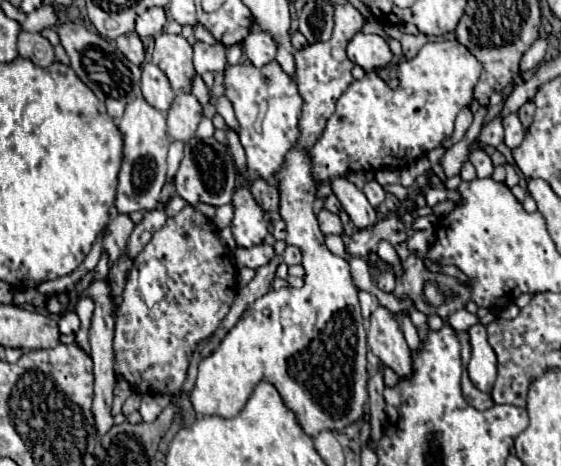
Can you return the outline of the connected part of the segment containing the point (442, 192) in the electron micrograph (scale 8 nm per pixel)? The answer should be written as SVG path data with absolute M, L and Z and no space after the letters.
M430 187L430 189L426 189L424 195L426 195L426 205L428 205L428 207L434 207L436 203L440 203L440 201L444 201L444 199L452 199L454 203L460 201L460 193L458 193L458 191L446 191L444 187L442 187L442 189Z

